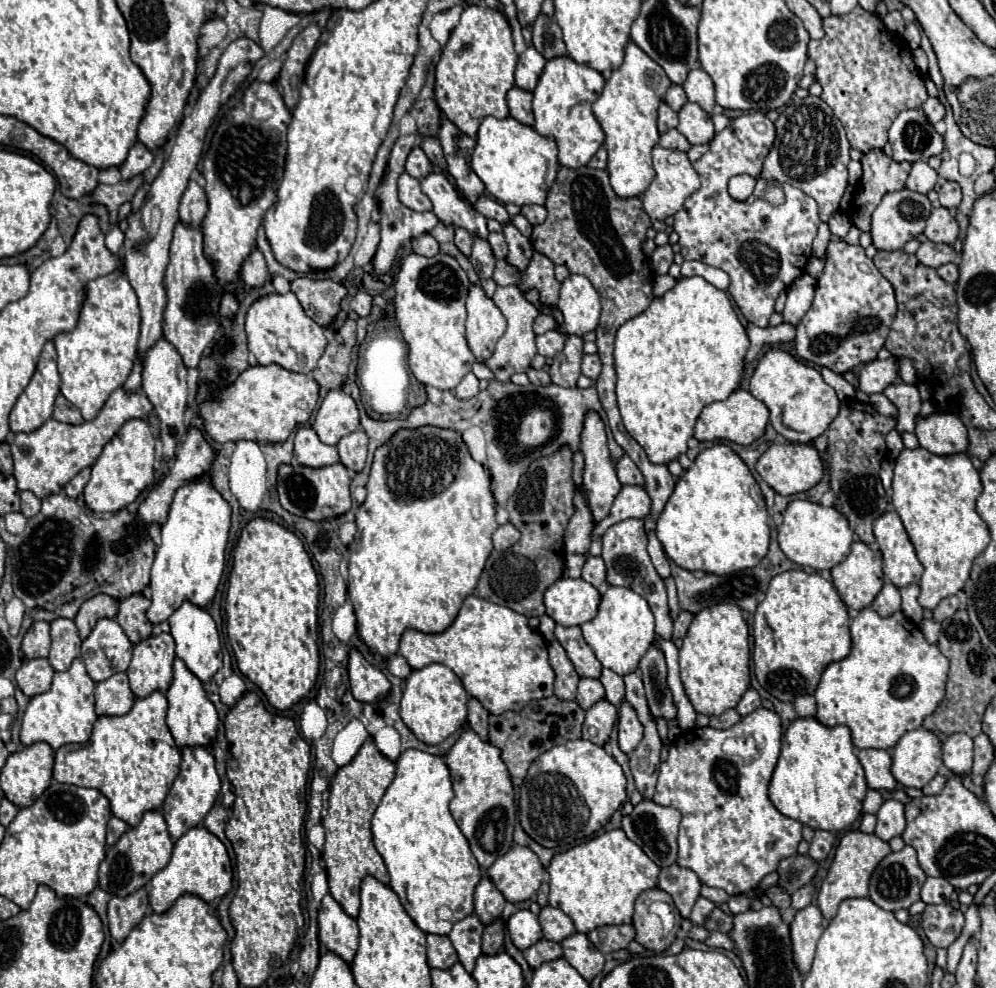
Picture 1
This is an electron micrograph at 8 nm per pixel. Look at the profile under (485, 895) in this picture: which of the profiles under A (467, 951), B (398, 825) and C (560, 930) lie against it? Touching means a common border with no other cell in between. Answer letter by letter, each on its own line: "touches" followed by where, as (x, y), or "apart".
A: touches (479, 919)
B: touches (473, 893)
C: apart

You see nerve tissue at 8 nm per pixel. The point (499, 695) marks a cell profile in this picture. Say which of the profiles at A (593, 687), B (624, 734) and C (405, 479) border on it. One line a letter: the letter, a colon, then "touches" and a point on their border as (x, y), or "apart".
A: apart
B: apart
C: touches (433, 633)

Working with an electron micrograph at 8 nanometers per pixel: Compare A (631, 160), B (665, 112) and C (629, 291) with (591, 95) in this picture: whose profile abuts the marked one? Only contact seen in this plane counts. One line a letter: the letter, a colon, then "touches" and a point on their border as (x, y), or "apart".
A: touches (593, 112)
B: apart
C: touches (573, 168)

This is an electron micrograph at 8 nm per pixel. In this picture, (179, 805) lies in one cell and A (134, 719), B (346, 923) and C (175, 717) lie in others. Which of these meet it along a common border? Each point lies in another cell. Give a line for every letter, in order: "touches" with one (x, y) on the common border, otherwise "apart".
A: touches (173, 780)
B: apart
C: touches (195, 746)

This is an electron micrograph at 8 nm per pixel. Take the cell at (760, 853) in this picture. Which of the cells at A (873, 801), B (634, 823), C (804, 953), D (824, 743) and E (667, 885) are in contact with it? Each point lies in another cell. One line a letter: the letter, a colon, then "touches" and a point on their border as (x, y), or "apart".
A: apart
B: touches (678, 825)
C: apart
D: touches (769, 786)
E: touches (691, 871)

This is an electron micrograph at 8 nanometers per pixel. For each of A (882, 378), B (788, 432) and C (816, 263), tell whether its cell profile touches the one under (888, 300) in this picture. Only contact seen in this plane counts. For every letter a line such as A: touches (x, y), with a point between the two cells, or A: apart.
A: touches (865, 363)
B: touches (799, 359)
C: touches (823, 267)

